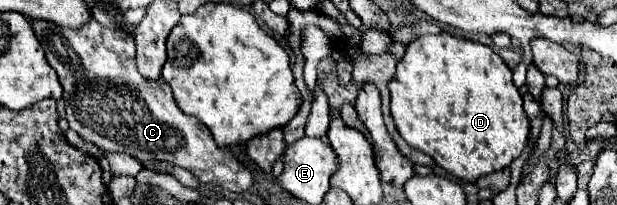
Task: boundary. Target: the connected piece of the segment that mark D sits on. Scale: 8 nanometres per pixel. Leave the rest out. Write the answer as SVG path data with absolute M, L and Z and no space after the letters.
M424 34L416 38L396 66L396 76L390 82L392 118L400 136L416 150L428 154L448 174L476 182L484 174L504 170L516 160L530 134L530 120L522 108L522 94L512 82L512 70L504 60L480 42L456 38L450 34Z

